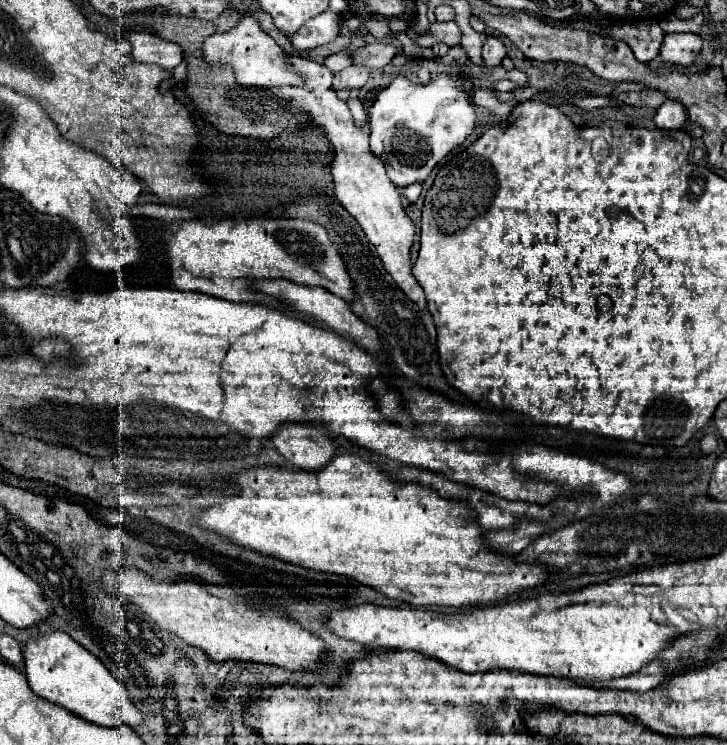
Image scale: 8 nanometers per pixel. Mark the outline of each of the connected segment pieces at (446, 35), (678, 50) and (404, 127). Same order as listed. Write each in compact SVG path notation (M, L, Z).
M446 21L446 23L432 23L424 35L418 35L416 45L432 47L436 43L446 43L448 47L454 47L460 45L460 39L462 39L460 27L454 21Z
M672 33L664 37L660 57L666 63L690 67L702 49L702 39L696 33Z
M442 71L436 81L420 85L398 75L382 89L368 109L370 147L384 161L386 173L398 187L424 183L436 163L462 145L474 131L478 113L468 95L466 77L458 71Z

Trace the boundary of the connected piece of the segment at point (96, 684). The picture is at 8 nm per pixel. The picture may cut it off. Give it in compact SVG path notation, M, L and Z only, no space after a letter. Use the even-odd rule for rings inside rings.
M54 631L30 639L24 647L24 659L30 689L38 697L60 705L72 715L100 727L138 727L144 723L144 713L134 707L124 683L118 681L92 653L84 651L84 647L64 631Z

